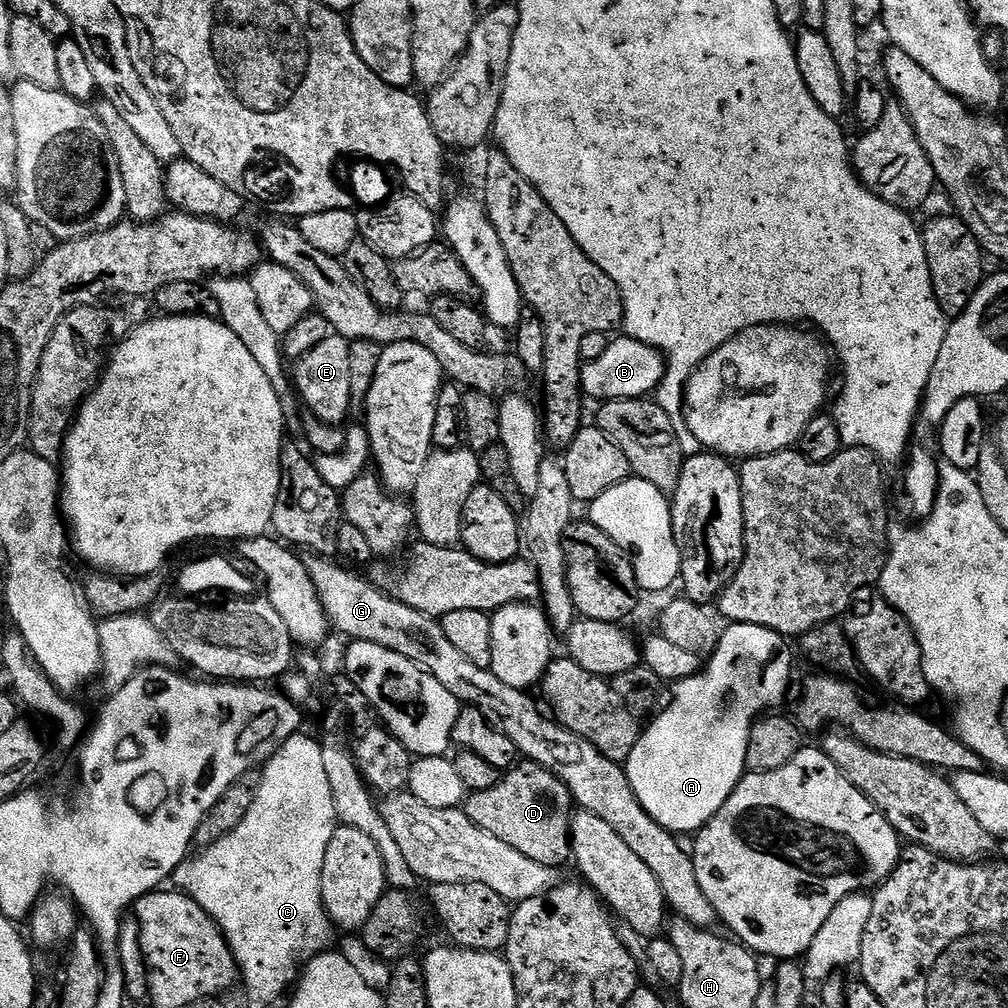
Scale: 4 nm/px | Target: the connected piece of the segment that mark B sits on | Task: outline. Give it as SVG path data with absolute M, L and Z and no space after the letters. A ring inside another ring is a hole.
M617 335L609 343L606 354L594 362L584 364L580 370L580 390L589 401L639 400L655 393L664 377L664 353L646 346L629 336ZM617 338L617 340L616 340Z

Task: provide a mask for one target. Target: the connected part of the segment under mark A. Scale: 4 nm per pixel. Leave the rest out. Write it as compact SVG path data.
M729 623L720 633L720 641L717 648L713 650L712 655L707 657L706 666L701 667L690 678L679 681L675 685L676 688L672 692L672 701L659 709L660 717L653 722L652 725L643 729L640 741L634 746L634 750L630 750L630 758L626 762L626 771L628 773L628 781L634 790L634 794L638 798L638 802L642 802L642 806L646 810L646 814L650 814L650 818L654 818L654 822L658 822L668 832L673 834L695 834L704 828L710 822L710 818L714 818L714 814L718 814L718 810L722 810L722 806L726 802L726 798L730 798L730 794L738 786L738 782L744 775L748 763L746 762L746 754L750 746L750 734L752 726L757 720L761 719L776 703L783 701L788 695L788 689L793 683L792 676L792 652L788 649L789 641L778 635L774 630L763 628L762 626L754 626L753 624L734 624Z

